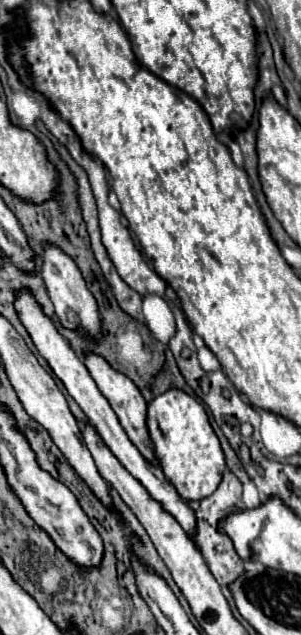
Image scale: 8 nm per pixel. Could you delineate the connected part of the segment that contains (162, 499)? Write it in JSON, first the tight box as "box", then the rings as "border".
{"box":[16,292,194,538],"border":[[[18,292],[16,296],[16,312],[22,320],[22,324],[26,326],[32,342],[36,344],[38,352],[46,358],[46,362],[50,364],[52,372],[62,380],[62,384],[66,386],[68,394],[78,402],[78,406],[84,410],[84,414],[88,416],[90,424],[96,428],[98,436],[104,440],[104,444],[110,448],[110,452],[118,458],[118,462],[138,480],[142,482],[142,486],[146,488],[146,492],[150,494],[150,498],[154,498],[162,510],[166,510],[168,514],[172,514],[176,518],[176,522],[182,526],[182,530],[192,538],[194,536],[194,510],[190,510],[188,502],[184,498],[178,498],[178,492],[174,490],[174,486],[170,486],[170,482],[166,480],[166,476],[162,474],[162,470],[158,466],[152,466],[140,452],[138,448],[130,442],[130,438],[126,436],[126,432],[122,430],[114,410],[110,408],[110,404],[106,402],[106,398],[100,394],[98,386],[94,386],[94,380],[90,378],[90,372],[86,370],[86,366],[82,366],[82,360],[72,352],[70,344],[58,334],[56,326],[52,324],[52,320],[48,316],[44,316],[40,304],[34,300],[34,296],[30,292]]]}

